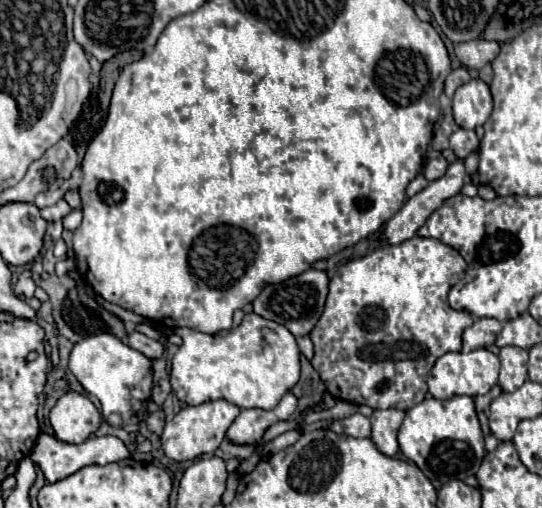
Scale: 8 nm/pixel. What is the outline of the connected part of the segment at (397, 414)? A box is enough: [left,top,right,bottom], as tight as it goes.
[371,409,405,457]

